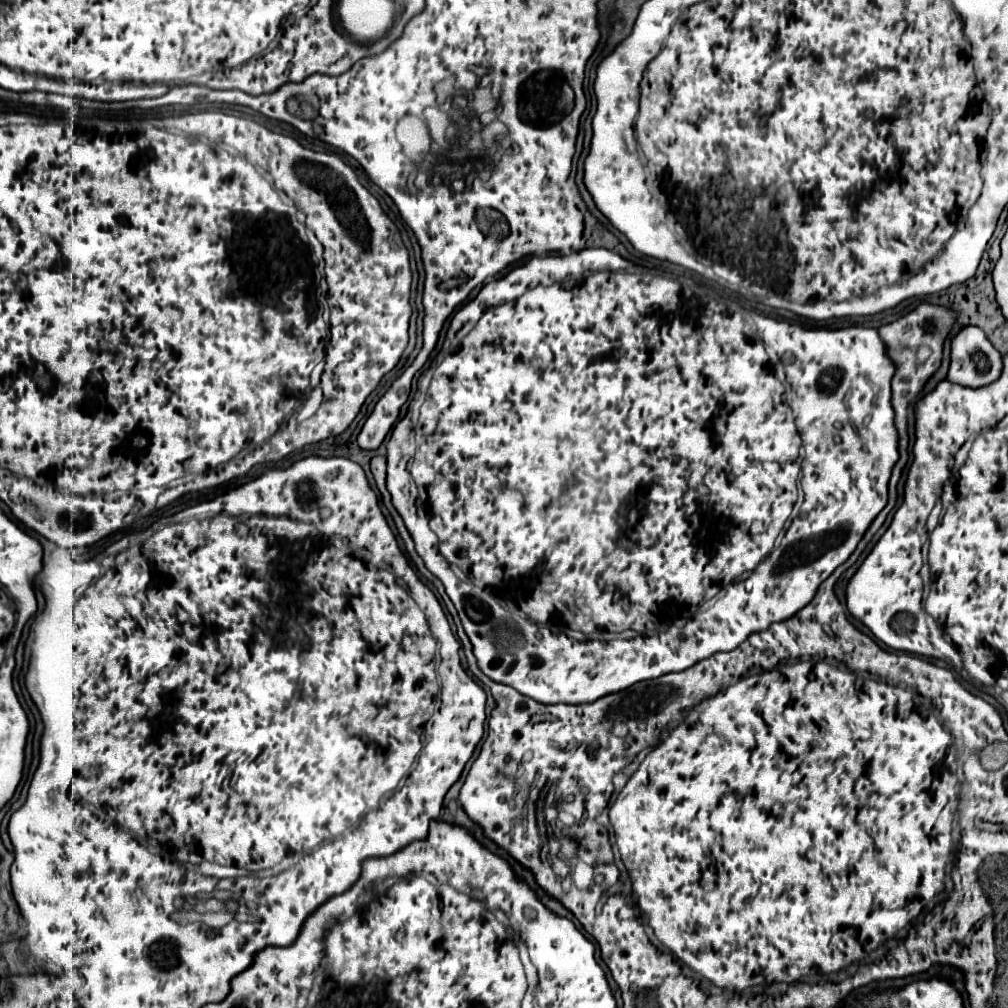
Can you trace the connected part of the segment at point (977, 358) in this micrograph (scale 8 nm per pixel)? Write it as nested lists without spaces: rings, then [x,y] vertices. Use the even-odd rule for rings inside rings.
[[[966,327],[952,339],[952,363],[948,381],[980,389],[1002,375],[1002,355],[978,327]]]

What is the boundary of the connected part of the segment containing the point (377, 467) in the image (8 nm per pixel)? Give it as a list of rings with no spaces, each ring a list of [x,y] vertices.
[[[372,457],[370,469],[372,469],[372,475],[374,475],[374,481],[376,481],[380,495],[390,497],[390,493],[386,491],[386,459],[384,457]]]

